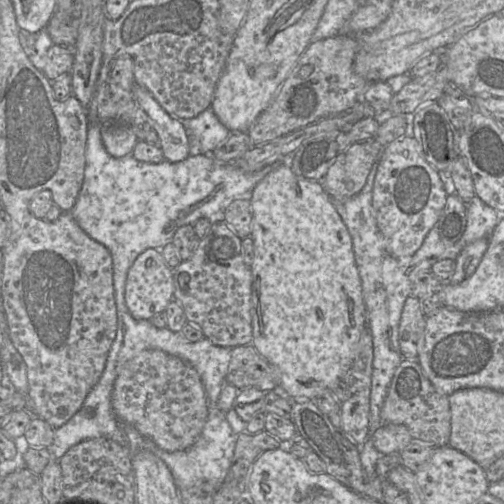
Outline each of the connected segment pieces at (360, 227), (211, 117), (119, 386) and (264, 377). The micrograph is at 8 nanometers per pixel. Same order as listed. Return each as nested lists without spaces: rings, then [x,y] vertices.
[[[382,152],[373,163],[362,190],[344,201],[334,201],[334,205],[342,221],[346,225],[352,239],[355,261],[362,282],[364,304],[367,311],[367,327],[373,337],[373,370],[370,393],[369,431],[364,443],[360,446],[359,456],[366,473],[364,485],[365,497],[383,502],[383,493],[379,477],[376,473],[377,461],[383,456],[373,445],[372,435],[383,424],[381,409],[397,367],[403,360],[399,349],[398,329],[402,310],[406,299],[410,296],[412,286],[419,274],[431,271],[432,266],[443,259],[455,260],[460,252],[470,243],[489,238],[501,219],[502,214],[488,206],[478,196],[474,196],[467,204],[467,224],[462,237],[453,245],[445,245],[437,224],[428,232],[423,244],[410,257],[396,258],[386,249],[384,237],[379,230],[373,208],[373,186]]]
[[[210,107],[194,118],[181,121],[190,138],[191,154],[212,155],[231,134]]]
[[[158,349],[141,351],[119,369],[111,405],[121,424],[133,426],[167,452],[182,451],[192,446],[208,414],[205,389],[197,371],[181,358]]]
[[[252,344],[231,349],[231,359],[226,374],[226,383],[238,390],[256,387],[263,392],[280,390],[280,376]]]

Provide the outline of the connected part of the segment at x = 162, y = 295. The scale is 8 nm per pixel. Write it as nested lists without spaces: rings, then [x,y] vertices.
[[[149,248],[134,261],[127,273],[125,302],[129,312],[136,320],[150,320],[166,310],[174,299],[173,270],[166,264],[161,251]]]

